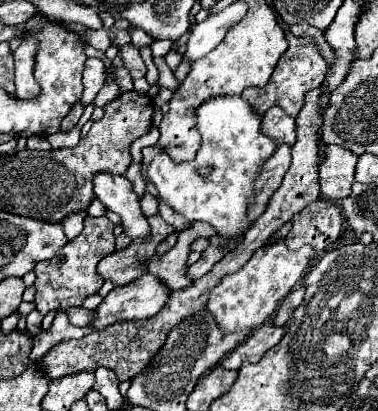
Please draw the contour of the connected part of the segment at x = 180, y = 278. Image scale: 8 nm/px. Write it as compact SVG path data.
M193 222L191 229L179 233L177 245L165 257L151 257L149 259L149 273L157 275L171 291L185 289L193 281L187 277L187 257L189 245L199 237L210 238L217 234L216 230L205 222Z

